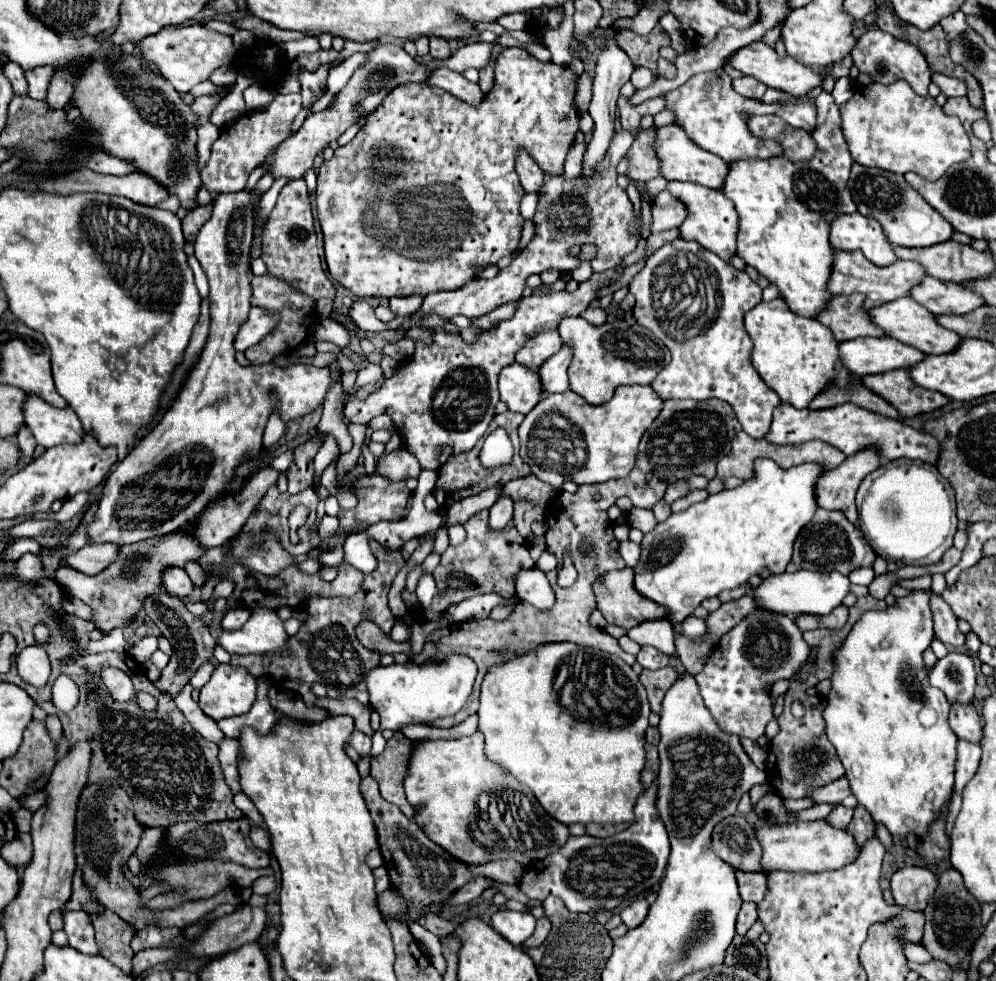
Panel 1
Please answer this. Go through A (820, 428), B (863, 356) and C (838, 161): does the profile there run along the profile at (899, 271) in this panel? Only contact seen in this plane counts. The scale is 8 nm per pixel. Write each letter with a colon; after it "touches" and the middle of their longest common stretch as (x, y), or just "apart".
A: apart
B: apart
C: touches (830, 274)

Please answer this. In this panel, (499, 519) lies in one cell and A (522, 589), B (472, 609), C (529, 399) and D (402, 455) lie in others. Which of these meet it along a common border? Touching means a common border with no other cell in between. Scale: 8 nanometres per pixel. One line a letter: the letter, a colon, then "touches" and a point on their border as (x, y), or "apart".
A: apart
B: apart
C: apart
D: apart

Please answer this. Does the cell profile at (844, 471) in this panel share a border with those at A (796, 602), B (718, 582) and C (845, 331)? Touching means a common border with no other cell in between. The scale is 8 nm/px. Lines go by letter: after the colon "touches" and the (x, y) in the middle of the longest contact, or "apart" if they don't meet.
A: apart
B: touches (813, 489)
C: apart

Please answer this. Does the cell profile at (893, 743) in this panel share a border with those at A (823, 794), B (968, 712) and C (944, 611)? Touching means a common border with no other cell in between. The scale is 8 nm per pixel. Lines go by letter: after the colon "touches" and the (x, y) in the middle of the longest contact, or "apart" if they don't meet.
A: touches (849, 784)
B: touches (948, 723)
C: touches (931, 614)

